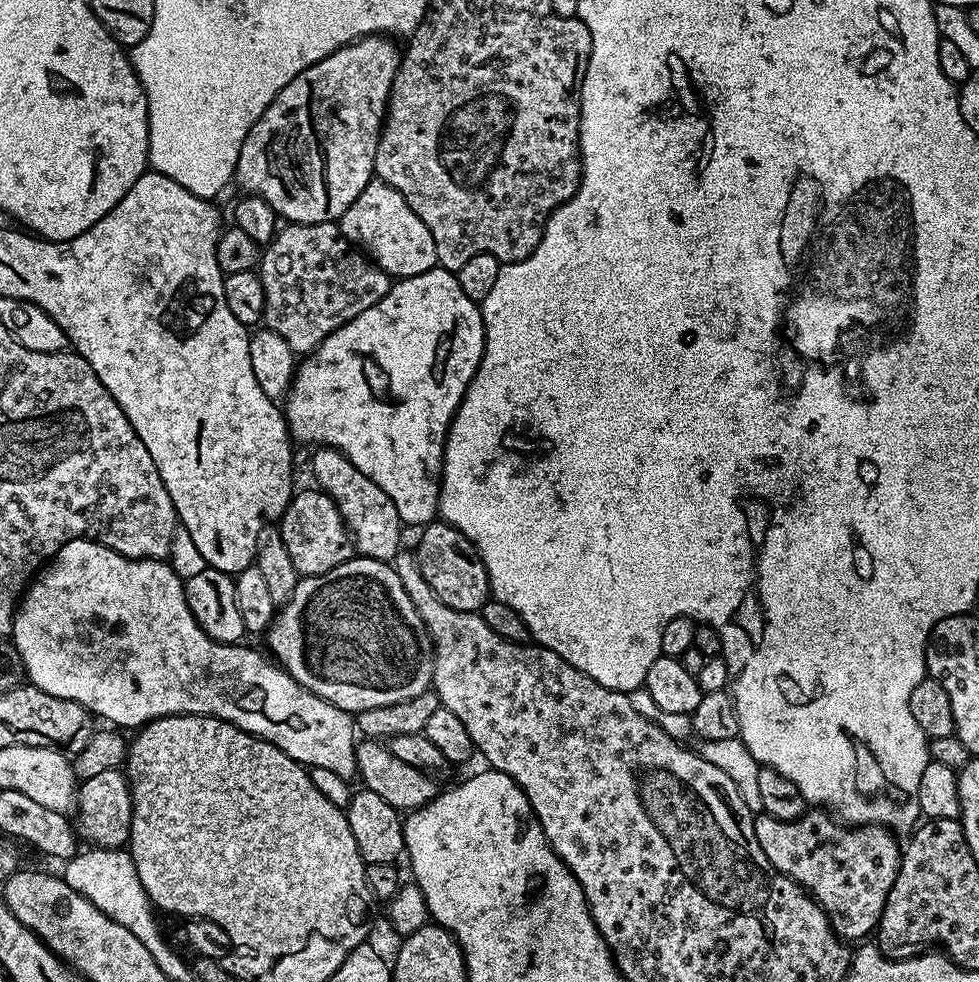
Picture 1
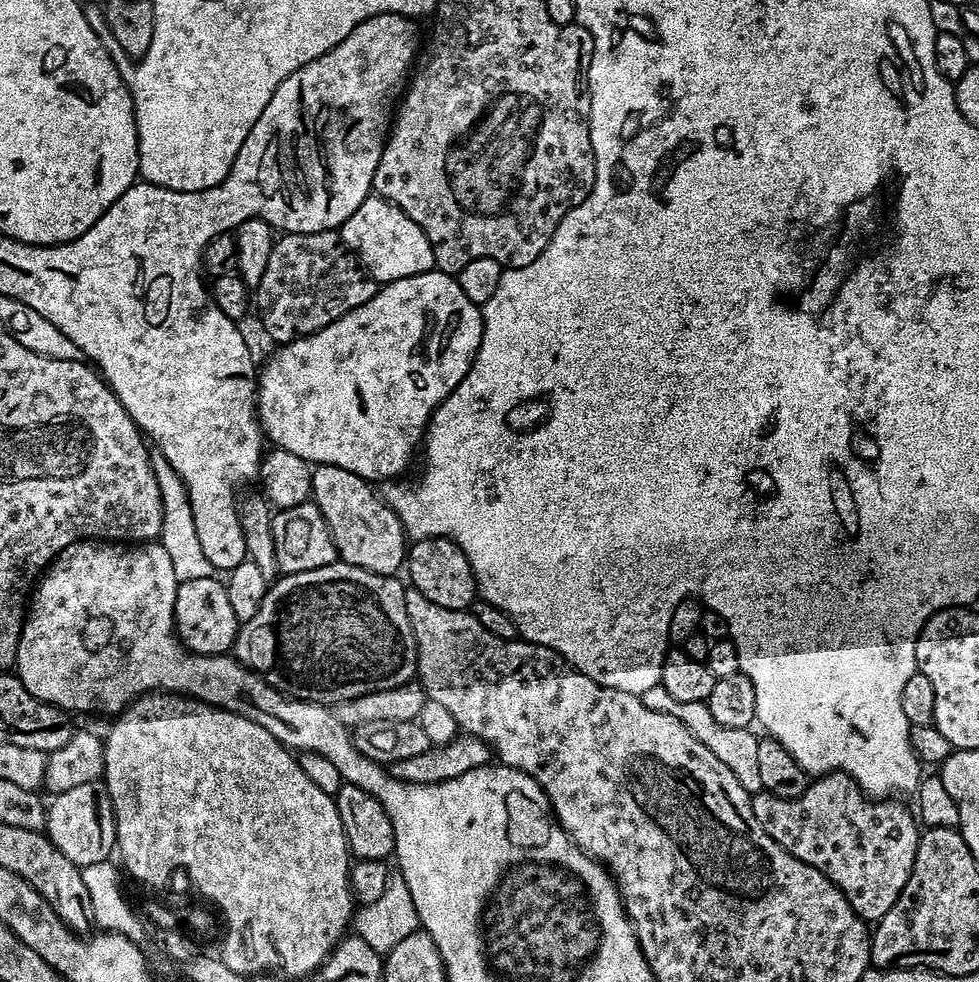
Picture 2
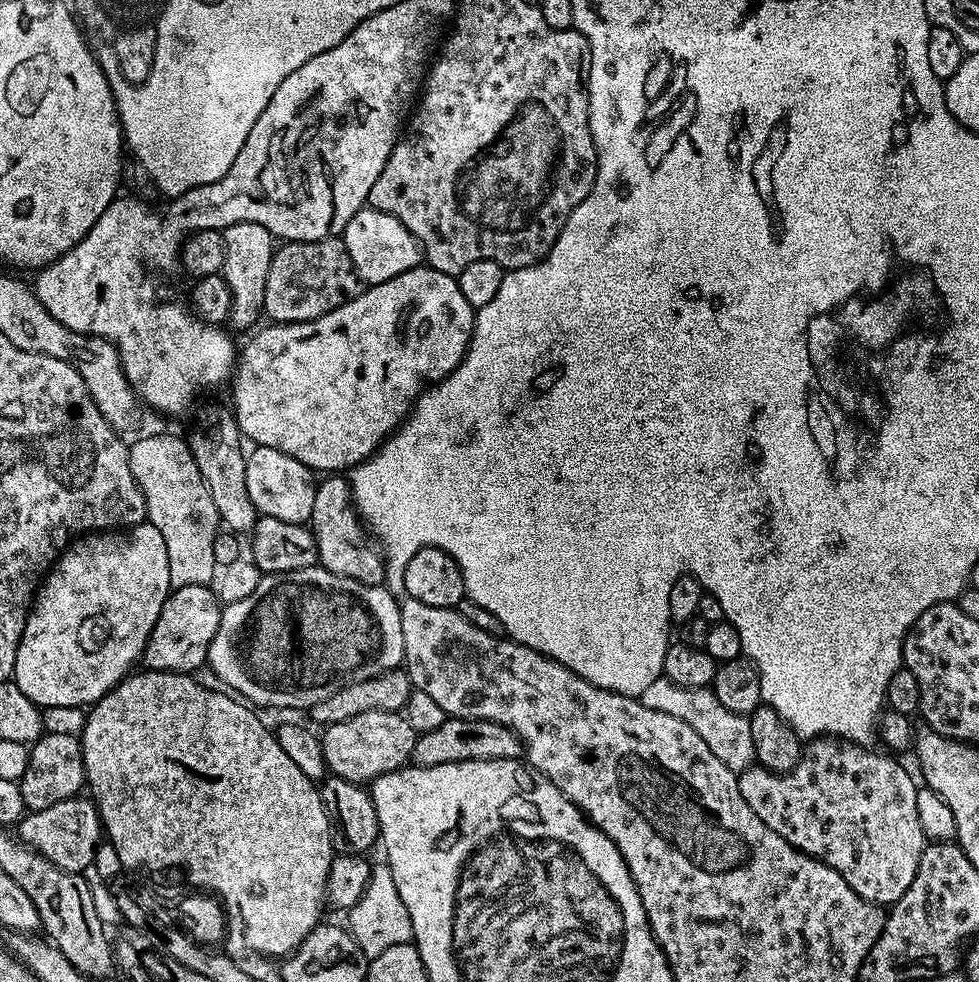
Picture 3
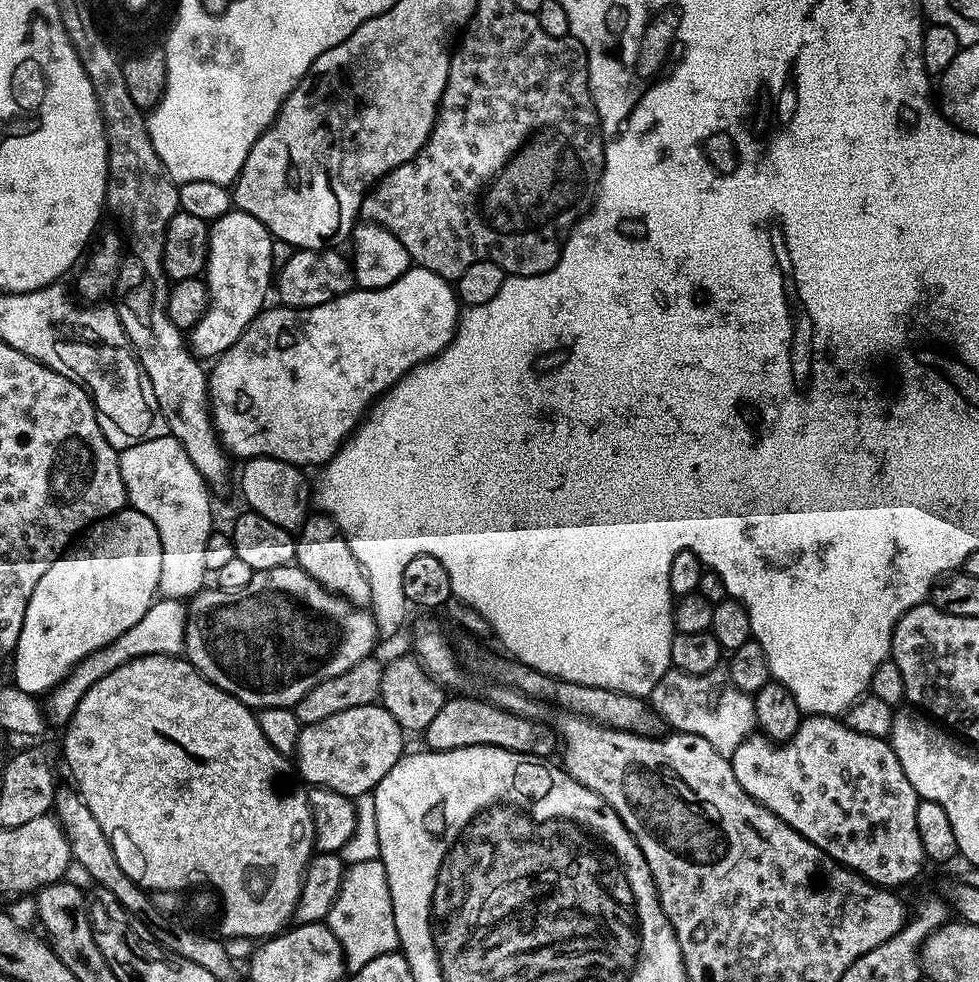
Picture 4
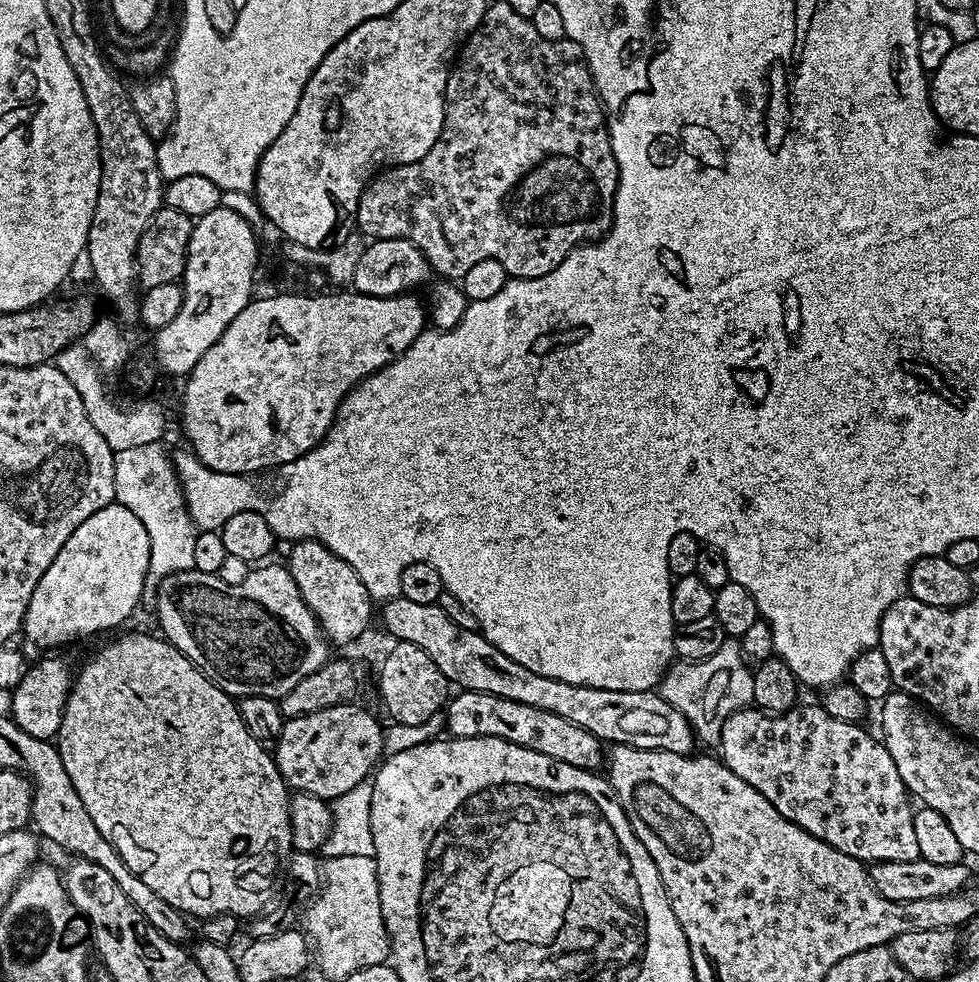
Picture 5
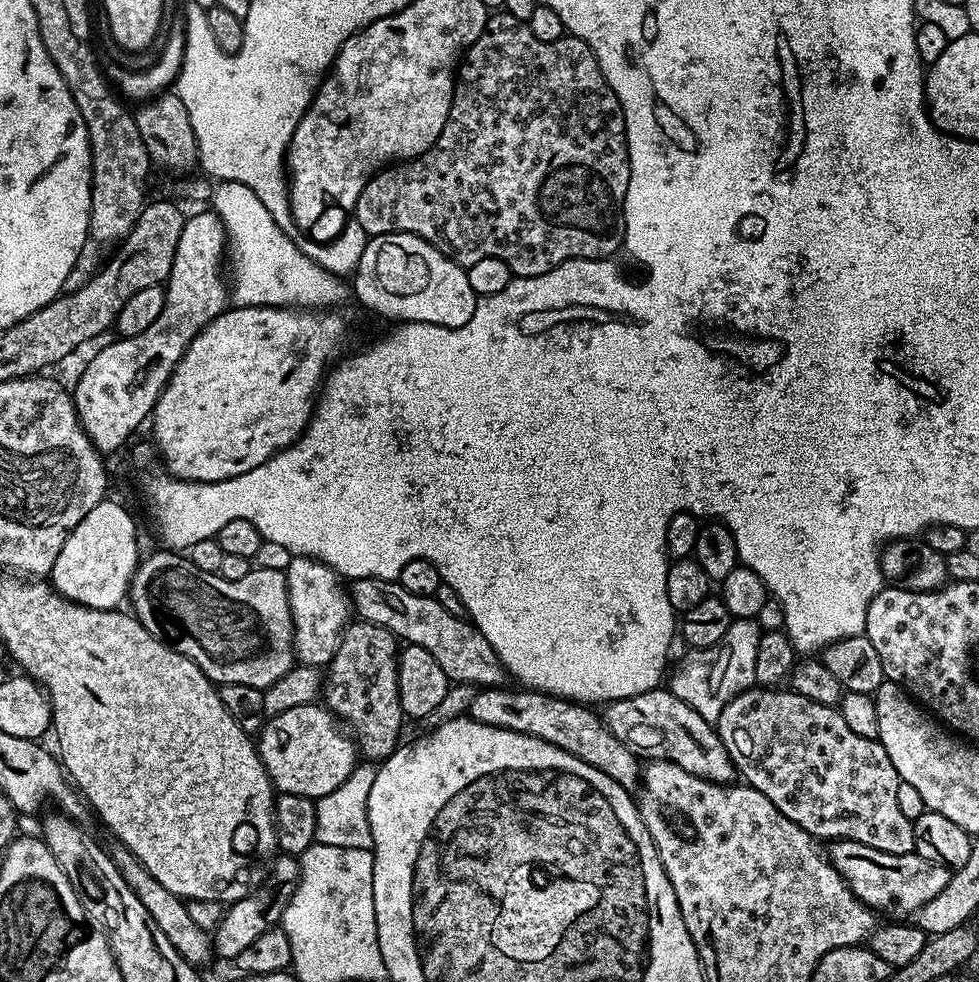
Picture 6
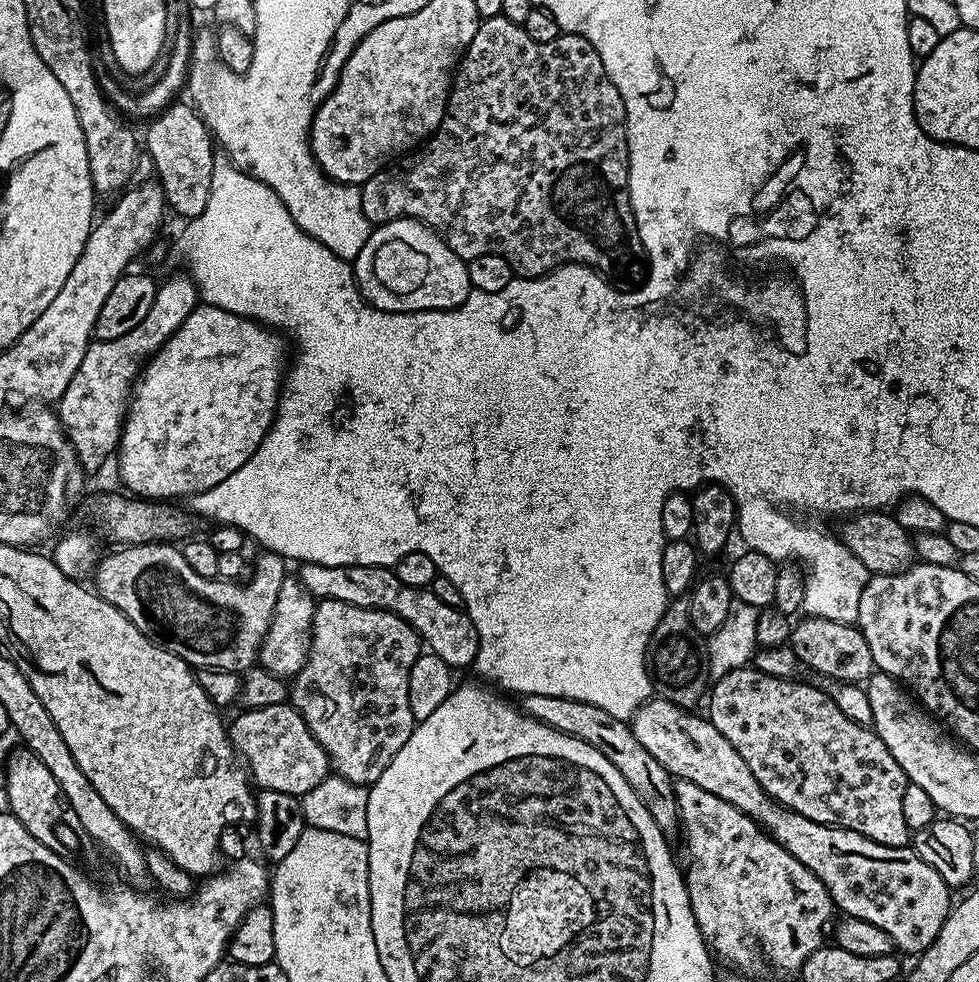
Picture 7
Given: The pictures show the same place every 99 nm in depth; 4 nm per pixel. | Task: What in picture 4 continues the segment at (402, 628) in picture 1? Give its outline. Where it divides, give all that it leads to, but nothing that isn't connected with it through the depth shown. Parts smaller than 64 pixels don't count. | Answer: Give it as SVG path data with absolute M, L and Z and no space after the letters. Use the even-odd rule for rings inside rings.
M295 563L278 566L274 570L253 572L250 583L237 592L211 591L203 590L196 593L187 605L188 625L184 635L183 655L188 663L195 666L211 684L219 686L223 692L229 692L231 696L238 698L253 710L272 707L295 709L297 702L306 694L310 694L310 690L314 690L314 686L318 686L318 682L326 682L326 678L338 678L338 674L346 674L346 670L358 666L358 662L369 659L375 653L372 651L376 648L376 640L378 641L378 629L371 611L367 607L351 604L349 600L343 600L333 592L327 592L319 582L310 578L310 574L306 574L306 570L296 567Z

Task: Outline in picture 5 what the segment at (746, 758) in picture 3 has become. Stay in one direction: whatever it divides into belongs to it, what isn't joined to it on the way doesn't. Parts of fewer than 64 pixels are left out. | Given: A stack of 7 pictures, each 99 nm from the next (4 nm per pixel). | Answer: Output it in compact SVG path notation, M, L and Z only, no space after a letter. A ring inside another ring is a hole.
M728 638L722 646L718 646L718 654L710 654L710 658L673 663L660 679L658 694L688 719L701 745L716 746L719 745L724 723L741 708L753 703L752 674L753 669L745 660L739 643Z

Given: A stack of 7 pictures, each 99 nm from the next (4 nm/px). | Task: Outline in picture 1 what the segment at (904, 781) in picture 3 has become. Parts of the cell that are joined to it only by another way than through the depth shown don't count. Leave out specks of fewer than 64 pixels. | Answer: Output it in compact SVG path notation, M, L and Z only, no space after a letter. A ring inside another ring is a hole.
M808 810L794 821L757 815L754 834L773 866L820 903L837 936L860 942L875 933L900 869L902 848L889 829L845 826L827 811Z

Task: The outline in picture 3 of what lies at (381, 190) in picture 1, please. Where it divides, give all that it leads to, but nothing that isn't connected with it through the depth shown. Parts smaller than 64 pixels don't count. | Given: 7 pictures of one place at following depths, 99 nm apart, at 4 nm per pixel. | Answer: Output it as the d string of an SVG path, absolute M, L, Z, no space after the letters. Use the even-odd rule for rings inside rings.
M367 206L359 208L344 227L342 239L350 254L350 262L354 262L365 285L381 284L390 278L398 278L398 274L406 270L421 267L420 243L406 226L402 226L400 219L389 212Z

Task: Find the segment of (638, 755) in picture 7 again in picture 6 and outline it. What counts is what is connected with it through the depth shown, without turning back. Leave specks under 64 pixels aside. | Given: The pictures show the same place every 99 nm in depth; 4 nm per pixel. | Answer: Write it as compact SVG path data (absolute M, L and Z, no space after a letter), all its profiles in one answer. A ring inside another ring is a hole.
M508 687L480 690L470 703L467 715L486 726L504 728L508 732L517 732L523 736L533 736L542 742L550 742L574 754L574 758L582 758L582 762L594 766L594 770L602 770L602 774L614 778L614 782L626 789L635 789L641 783L642 764L637 753L627 748L618 738L614 738L608 725L597 713L596 716L592 713L595 711L587 703L549 696L546 692L535 690L515 692Z

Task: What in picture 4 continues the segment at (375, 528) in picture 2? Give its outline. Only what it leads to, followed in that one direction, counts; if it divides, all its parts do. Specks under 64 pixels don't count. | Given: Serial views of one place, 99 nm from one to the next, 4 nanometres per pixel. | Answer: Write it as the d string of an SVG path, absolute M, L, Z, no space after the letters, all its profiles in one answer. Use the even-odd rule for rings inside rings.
M323 514L309 515L298 529L296 536L296 567L306 570L310 578L314 578L327 592L333 592L343 600L349 600L357 606L368 606L372 603L370 582L346 538L336 529L331 516Z

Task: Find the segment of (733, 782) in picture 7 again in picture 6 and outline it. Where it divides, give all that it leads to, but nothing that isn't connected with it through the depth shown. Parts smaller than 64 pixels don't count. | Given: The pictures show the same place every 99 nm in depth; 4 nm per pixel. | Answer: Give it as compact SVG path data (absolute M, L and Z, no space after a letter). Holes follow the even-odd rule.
M667 687L652 688L637 696L611 701L603 709L602 719L614 738L641 757L648 756L644 758L649 761L665 760L715 784L730 784L737 779L736 765L715 727ZM834 840L827 845L826 855L847 882L848 889L873 912L885 912L888 918L911 917L922 906L926 906L930 898L942 894L948 885L949 869L915 852L886 854L882 850L874 850L874 846L862 846L862 842Z

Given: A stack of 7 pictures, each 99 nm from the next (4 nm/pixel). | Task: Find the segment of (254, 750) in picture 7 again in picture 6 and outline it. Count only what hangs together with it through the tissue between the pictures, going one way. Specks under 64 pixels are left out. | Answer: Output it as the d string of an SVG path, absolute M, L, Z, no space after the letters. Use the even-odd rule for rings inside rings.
M320 702L293 706L283 714L267 717L258 732L258 751L260 761L264 763L264 769L272 780L273 789L280 794L289 792L299 796L322 797L346 782L358 765L358 749L351 735L346 734L341 721Z

